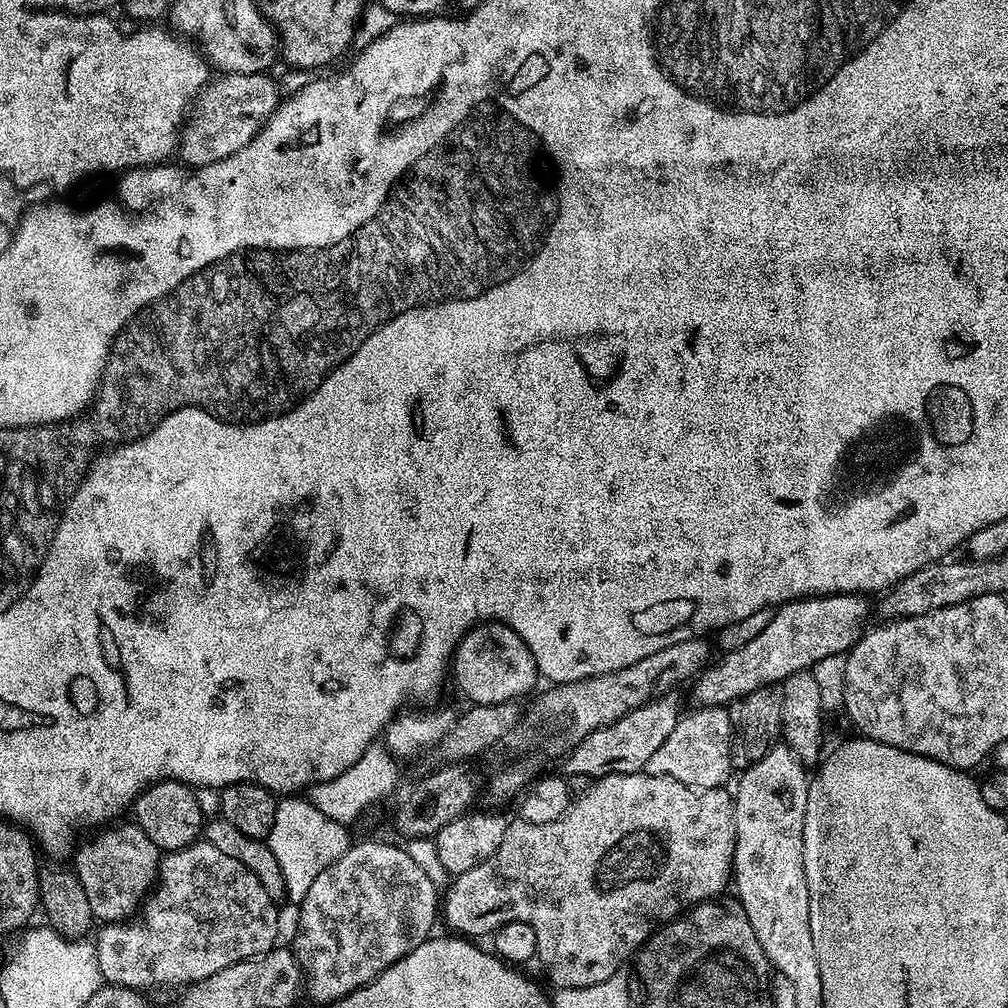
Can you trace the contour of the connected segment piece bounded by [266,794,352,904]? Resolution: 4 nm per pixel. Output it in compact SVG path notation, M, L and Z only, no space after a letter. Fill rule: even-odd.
M290 794L277 801L274 826L266 841L282 869L285 897L288 900L300 904L318 874L345 854L352 843L352 838L349 838L347 832L349 831L345 825L322 814L305 797Z

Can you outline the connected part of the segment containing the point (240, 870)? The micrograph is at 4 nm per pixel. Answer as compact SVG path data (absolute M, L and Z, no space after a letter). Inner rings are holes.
M197 842L186 846L182 850L163 853L160 857L160 868L156 871L156 883L152 885L150 891L145 895L138 914L127 920L105 923L101 927L104 929L97 936L94 936L100 975L109 985L132 988L139 994L148 994L151 988L178 988L177 990L184 990L189 985L202 982L203 979L210 978L211 975L217 974L220 970L225 970L234 963L242 962L243 960L255 960L256 957L263 956L265 952L277 947L276 931L280 928L280 916L276 913L276 906L278 906L277 901L272 899L270 894L266 892L251 870L247 869L241 862L238 862L237 859L222 854L217 847L207 842Z

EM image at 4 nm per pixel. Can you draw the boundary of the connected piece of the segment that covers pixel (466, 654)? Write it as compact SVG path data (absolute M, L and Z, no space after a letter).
M489 620L483 624L478 624L471 628L465 636L458 642L456 653L452 656L450 665L450 676L456 679L456 684L460 687L462 695L473 705L477 704L511 704L519 701L519 696L524 696L532 687L536 680L541 679L538 666L534 662L534 654L530 654L530 646L510 626L499 624L496 620Z

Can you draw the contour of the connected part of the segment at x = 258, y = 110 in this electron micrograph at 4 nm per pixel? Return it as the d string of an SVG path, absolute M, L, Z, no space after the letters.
M225 73L211 81L197 96L195 106L181 131L178 156L187 167L222 161L244 149L267 124L279 106L280 93L275 79L267 73Z

